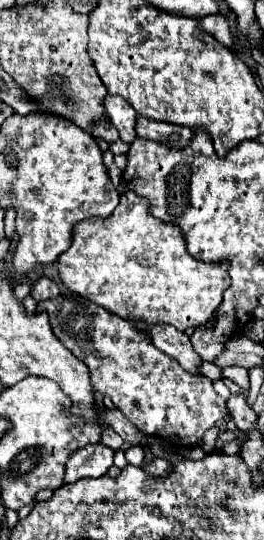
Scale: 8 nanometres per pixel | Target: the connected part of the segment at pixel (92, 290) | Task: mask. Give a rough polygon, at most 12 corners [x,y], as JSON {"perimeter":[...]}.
{"perimeter":[[131,191],[71,231],[69,291],[149,327],[199,327],[229,287]]}

